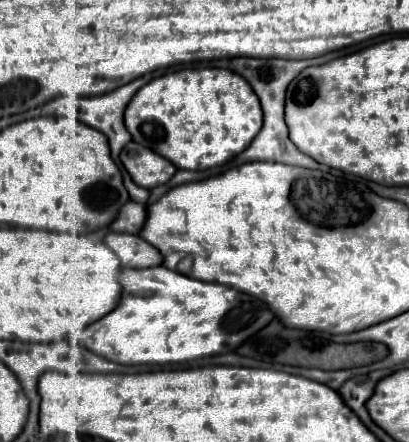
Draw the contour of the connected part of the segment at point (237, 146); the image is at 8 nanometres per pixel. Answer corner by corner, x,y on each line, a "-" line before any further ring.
217,67
181,69
151,79
125,111
125,127
133,141
163,155
177,169
209,169
231,161
261,131
263,115
251,85
237,73

